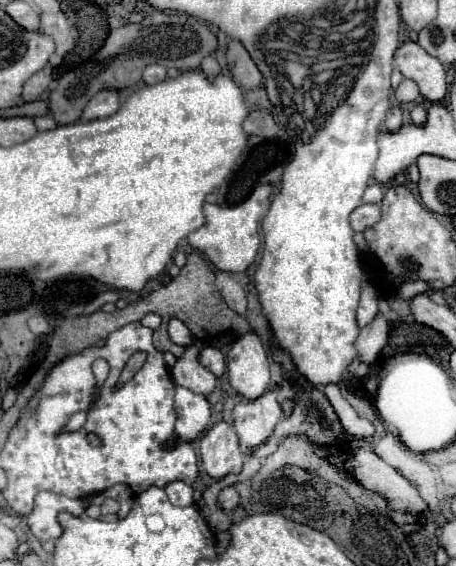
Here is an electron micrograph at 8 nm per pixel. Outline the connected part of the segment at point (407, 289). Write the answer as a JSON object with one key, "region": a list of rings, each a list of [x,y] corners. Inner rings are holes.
{"region":[[[405,281],[397,293],[401,299],[411,299],[415,293],[427,293],[427,291],[431,291],[431,287],[425,281]]]}

